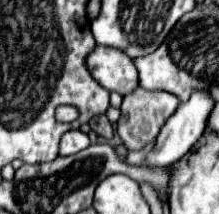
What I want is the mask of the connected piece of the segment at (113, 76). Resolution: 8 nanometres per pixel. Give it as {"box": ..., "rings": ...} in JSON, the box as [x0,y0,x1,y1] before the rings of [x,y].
{"box":[87,48,139,96],"rings":[[[95,48],[87,58],[87,66],[95,80],[109,92],[127,96],[139,86],[139,74],[135,72],[133,60],[115,48]]]}

